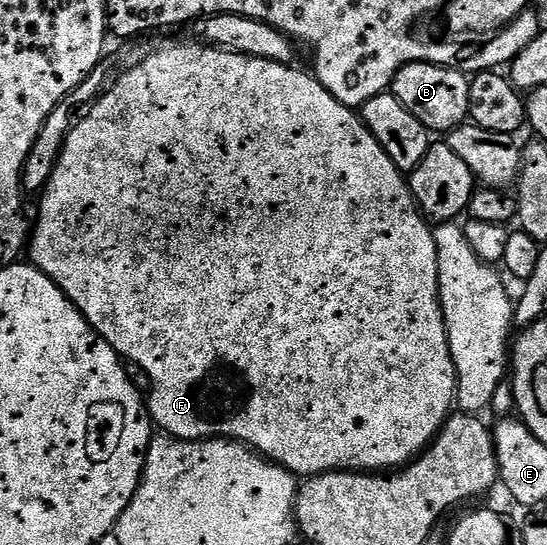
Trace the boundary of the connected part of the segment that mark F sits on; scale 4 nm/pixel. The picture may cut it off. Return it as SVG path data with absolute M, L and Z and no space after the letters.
M200 41L173 42L170 46L150 49L138 66L130 66L106 89L105 93L88 107L89 111L81 119L72 123L69 135L53 175L40 195L41 211L31 230L27 242L27 258L32 265L44 274L79 308L79 312L91 325L100 338L107 340L111 348L122 359L132 365L143 368L153 381L152 390L147 394L149 417L158 431L171 438L182 438L184 442L200 442L206 438L232 438L234 442L244 442L250 450L256 450L262 458L268 458L276 466L289 470L293 475L308 480L318 474L334 472L393 472L404 468L414 458L421 457L428 450L434 438L441 433L441 427L454 413L457 401L457 369L451 360L451 348L447 340L447 328L443 320L443 308L439 296L439 260L433 239L433 230L424 214L417 209L417 201L409 190L406 175L383 152L379 140L365 123L361 121L356 109L345 106L323 84L319 84L312 73L292 70L292 65L284 62L272 62L262 58L248 58L242 54L232 54L229 50L218 50L215 46L206 46Z

